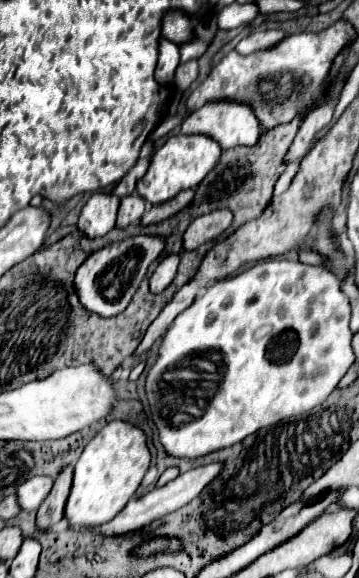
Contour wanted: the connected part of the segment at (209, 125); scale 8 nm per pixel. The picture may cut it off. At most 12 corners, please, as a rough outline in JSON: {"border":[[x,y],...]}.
{"border":[[214,100],[182,122],[220,148],[252,146],[260,122],[248,104]]}

